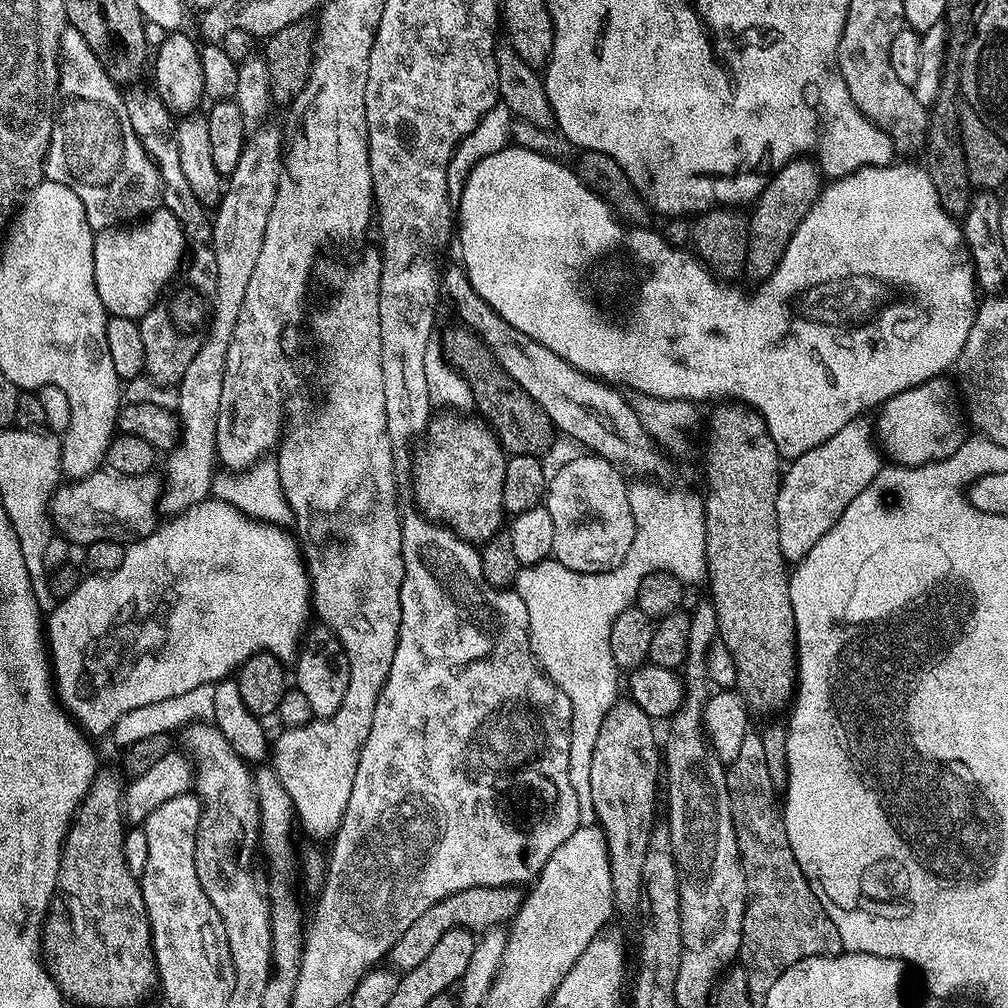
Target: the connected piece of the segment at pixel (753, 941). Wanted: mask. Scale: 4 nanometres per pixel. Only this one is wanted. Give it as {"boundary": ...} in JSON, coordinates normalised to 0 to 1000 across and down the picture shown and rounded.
{"boundary":[[[743,724],[740,732],[736,732],[732,752],[721,759],[720,780],[724,784],[726,814],[742,884],[733,951],[740,962],[744,994],[747,998],[756,998],[760,986],[764,986],[764,978],[768,978],[784,958],[805,948],[834,947],[838,938],[835,931],[831,931],[827,915],[823,915],[804,883],[788,851],[788,843],[784,843],[772,780],[764,772],[764,760],[760,760],[760,744],[753,725]]]}

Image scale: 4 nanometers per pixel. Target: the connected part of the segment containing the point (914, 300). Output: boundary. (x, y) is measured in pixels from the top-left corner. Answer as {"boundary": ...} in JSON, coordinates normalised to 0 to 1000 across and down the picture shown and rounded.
{"boundary":[[[503,145],[474,160],[461,177],[454,205],[455,261],[468,287],[507,325],[525,333],[530,340],[542,343],[575,369],[606,383],[620,381],[631,391],[652,393],[654,397],[733,399],[758,416],[762,433],[770,444],[804,446],[819,438],[819,435],[831,431],[831,427],[835,427],[835,423],[848,413],[858,412],[862,408],[860,405],[872,406],[892,389],[926,377],[928,373],[938,372],[954,351],[954,343],[958,343],[962,327],[970,321],[968,265],[956,239],[956,227],[934,204],[920,170],[913,165],[908,167],[905,163],[893,162],[886,161],[879,167],[853,167],[842,175],[826,178],[822,182],[825,184],[814,189],[809,204],[804,212],[800,212],[792,228],[788,228],[788,236],[784,236],[782,246],[765,274],[753,279],[749,283],[750,290],[741,294],[736,287],[729,286],[729,281],[711,276],[693,254],[664,242],[654,229],[646,230],[643,224],[620,225],[599,196],[584,188],[564,164],[563,167],[555,158],[531,152],[530,149]]]}

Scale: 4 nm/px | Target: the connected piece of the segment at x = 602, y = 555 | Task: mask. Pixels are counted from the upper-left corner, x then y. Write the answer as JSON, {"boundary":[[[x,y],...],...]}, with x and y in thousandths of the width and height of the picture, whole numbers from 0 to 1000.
{"boundary":[[[588,450],[563,456],[552,469],[547,469],[542,489],[542,503],[550,518],[548,552],[558,562],[570,567],[605,567],[621,554],[625,538],[629,538],[631,515],[625,506],[624,481],[615,473],[616,465]]]}

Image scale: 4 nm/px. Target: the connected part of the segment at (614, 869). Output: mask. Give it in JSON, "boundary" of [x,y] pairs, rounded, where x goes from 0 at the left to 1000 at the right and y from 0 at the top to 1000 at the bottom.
{"boundary":[[[625,692],[612,693],[611,699],[604,704],[599,716],[597,724],[593,726],[593,737],[589,740],[589,753],[585,760],[585,788],[589,792],[589,808],[591,809],[591,817],[596,825],[599,826],[599,834],[603,840],[603,858],[605,859],[605,875],[607,876],[607,896],[610,904],[630,906],[635,899],[635,880],[637,879],[637,859],[641,859],[641,843],[643,842],[643,826],[645,824],[645,816],[643,813],[647,810],[647,797],[651,794],[651,777],[657,774],[657,742],[651,739],[651,722],[647,711],[643,710],[635,700],[633,700]]]}

